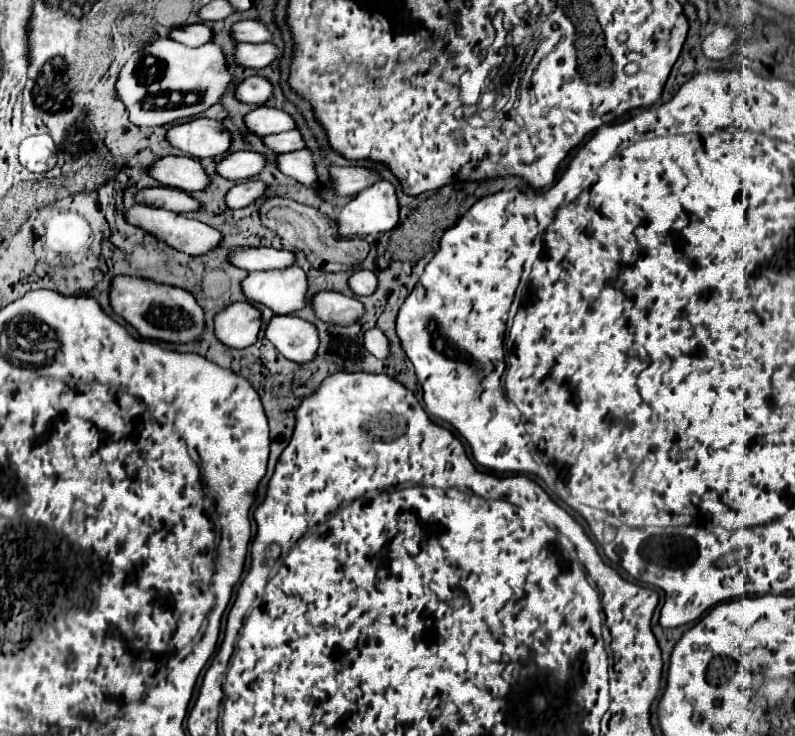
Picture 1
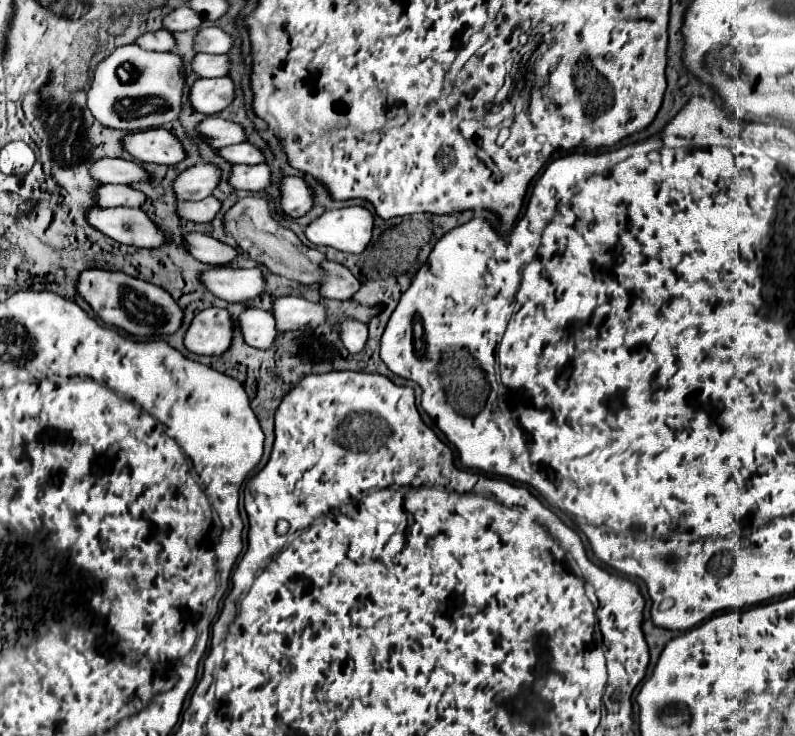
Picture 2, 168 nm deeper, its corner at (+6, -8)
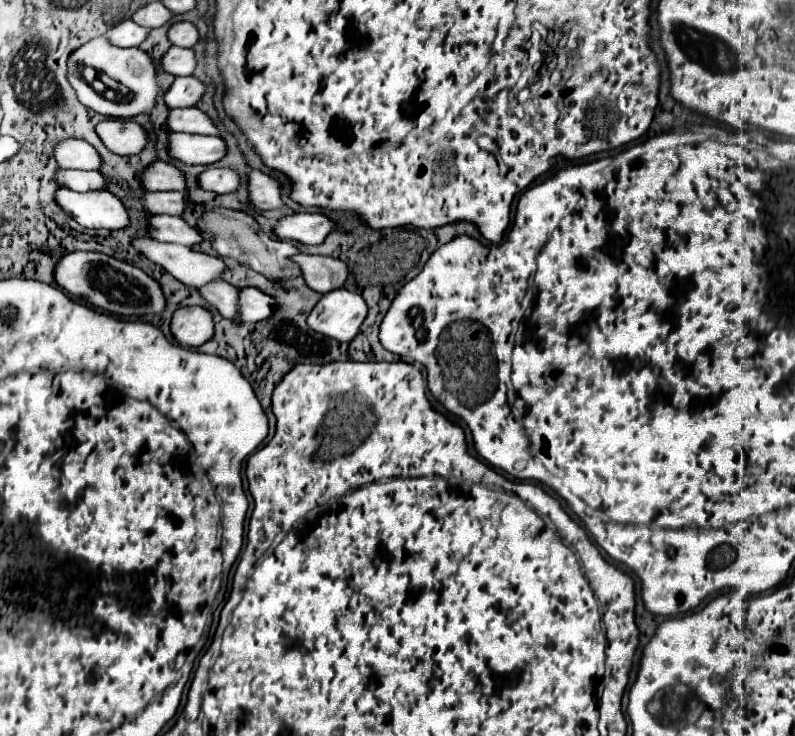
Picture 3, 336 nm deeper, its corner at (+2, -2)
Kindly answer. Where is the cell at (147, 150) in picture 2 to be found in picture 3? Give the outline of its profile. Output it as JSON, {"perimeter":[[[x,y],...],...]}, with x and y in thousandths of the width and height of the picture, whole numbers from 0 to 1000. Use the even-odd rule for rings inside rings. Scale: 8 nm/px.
{"perimeter":[[[132,162],[119,170],[119,181],[127,186],[127,194],[147,211],[175,208],[185,194],[185,181],[180,173],[165,164]]]}

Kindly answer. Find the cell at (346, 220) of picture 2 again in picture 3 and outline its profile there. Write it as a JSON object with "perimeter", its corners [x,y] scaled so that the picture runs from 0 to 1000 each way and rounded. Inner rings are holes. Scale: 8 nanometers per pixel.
{"perimeter":[[[369,289],[353,295],[343,306],[343,319],[351,325],[376,327],[381,333],[404,333],[416,317],[419,300],[404,289]]]}

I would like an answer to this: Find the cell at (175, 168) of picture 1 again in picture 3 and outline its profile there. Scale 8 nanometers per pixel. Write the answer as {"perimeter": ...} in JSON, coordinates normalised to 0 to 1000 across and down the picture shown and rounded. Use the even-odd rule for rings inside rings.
{"perimeter":[[[79,189],[67,200],[67,213],[82,230],[125,230],[125,208],[104,189]]]}

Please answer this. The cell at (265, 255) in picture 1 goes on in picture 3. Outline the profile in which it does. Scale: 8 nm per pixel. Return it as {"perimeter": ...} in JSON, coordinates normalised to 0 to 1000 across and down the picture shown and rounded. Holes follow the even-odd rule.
{"perimeter":[[[190,292],[185,298],[185,317],[197,327],[225,330],[225,333],[245,333],[253,327],[253,319],[245,308],[238,308],[228,295],[218,292]]]}

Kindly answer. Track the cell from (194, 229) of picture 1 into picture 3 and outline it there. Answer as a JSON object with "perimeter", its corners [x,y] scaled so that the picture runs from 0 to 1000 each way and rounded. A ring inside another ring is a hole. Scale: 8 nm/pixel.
{"perimeter":[[[74,254],[72,279],[107,311],[155,311],[162,306],[162,289],[155,276],[137,260],[97,262]]]}

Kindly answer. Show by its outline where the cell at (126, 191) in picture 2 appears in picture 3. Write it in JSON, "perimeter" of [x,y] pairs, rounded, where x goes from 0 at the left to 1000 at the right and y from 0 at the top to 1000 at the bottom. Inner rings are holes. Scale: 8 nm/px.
{"perimeter":[[[72,230],[69,246],[77,254],[92,260],[127,260],[132,257],[132,243],[125,232],[94,232],[94,230]]]}

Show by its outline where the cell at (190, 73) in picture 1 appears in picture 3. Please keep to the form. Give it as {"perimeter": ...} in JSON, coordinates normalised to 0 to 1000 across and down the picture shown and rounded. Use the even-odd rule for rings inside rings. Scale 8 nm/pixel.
{"perimeter":[[[130,50],[114,53],[84,83],[84,110],[92,115],[97,135],[132,156],[132,159],[167,159],[185,154],[195,143],[197,107],[190,77],[177,67],[152,67],[132,56]]]}

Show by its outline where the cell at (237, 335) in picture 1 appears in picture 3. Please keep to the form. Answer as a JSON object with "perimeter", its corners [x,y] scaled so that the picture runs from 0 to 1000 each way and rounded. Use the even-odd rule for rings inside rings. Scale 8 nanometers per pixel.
{"perimeter":[[[228,417],[215,431],[215,452],[230,471],[250,471],[268,458],[268,431],[255,417]]]}

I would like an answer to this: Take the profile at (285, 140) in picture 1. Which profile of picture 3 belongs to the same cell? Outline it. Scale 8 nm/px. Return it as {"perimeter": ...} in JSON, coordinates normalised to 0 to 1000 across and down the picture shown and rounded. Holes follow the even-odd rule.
{"perimeter":[[[213,181],[210,208],[233,224],[265,224],[283,211],[283,192],[268,183]]]}

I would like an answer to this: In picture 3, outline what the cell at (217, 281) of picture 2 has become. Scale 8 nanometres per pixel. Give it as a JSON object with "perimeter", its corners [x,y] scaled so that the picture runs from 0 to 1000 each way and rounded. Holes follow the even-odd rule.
{"perimeter":[[[170,322],[167,336],[238,390],[255,390],[258,385],[278,376],[283,368],[278,352],[243,341],[233,333],[203,330],[190,322]]]}

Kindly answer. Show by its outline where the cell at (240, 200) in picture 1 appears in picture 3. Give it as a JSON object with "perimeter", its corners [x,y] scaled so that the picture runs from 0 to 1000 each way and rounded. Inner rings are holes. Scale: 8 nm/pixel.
{"perimeter":[[[197,260],[182,262],[177,270],[185,289],[208,289],[208,292],[228,292],[233,284],[233,268],[225,260]]]}

